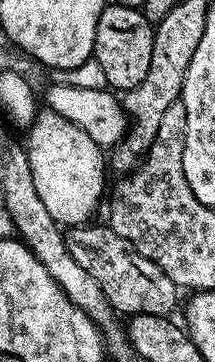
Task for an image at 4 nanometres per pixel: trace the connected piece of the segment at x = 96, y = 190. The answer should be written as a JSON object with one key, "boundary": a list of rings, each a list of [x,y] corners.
{"boundary":[[[48,107],[38,112],[27,135],[26,151],[35,189],[52,219],[61,227],[90,224],[103,197],[107,172],[104,150],[83,129]]]}

